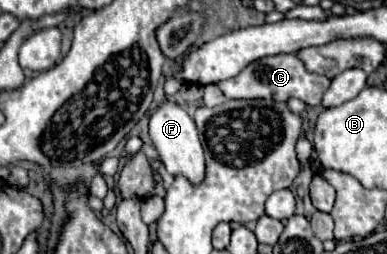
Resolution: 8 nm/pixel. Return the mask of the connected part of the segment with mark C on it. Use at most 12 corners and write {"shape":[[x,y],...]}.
{"shape":[[295,55],[249,63],[219,81],[227,99],[297,97],[319,105],[329,79]]}

